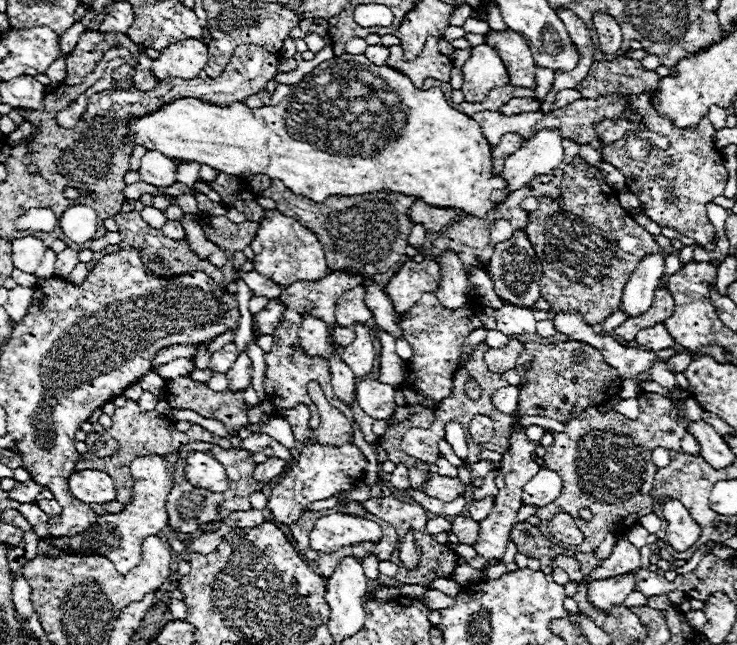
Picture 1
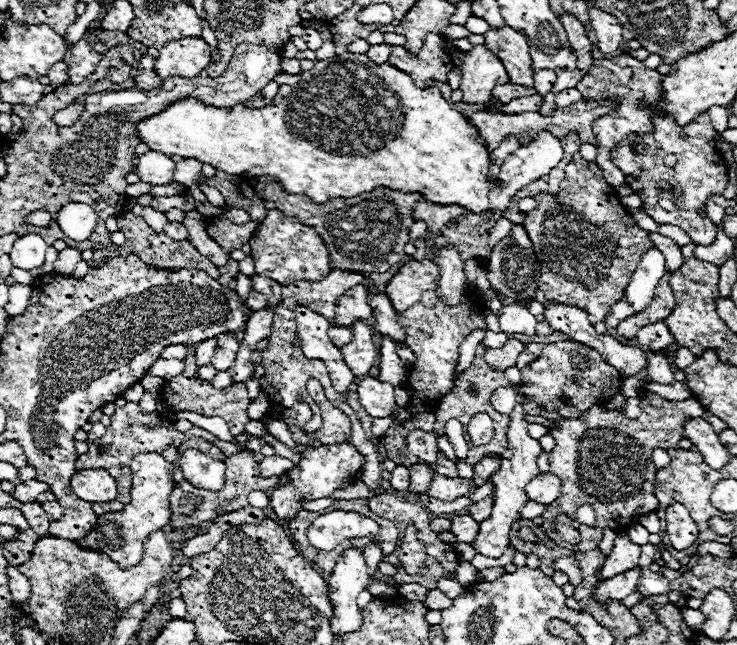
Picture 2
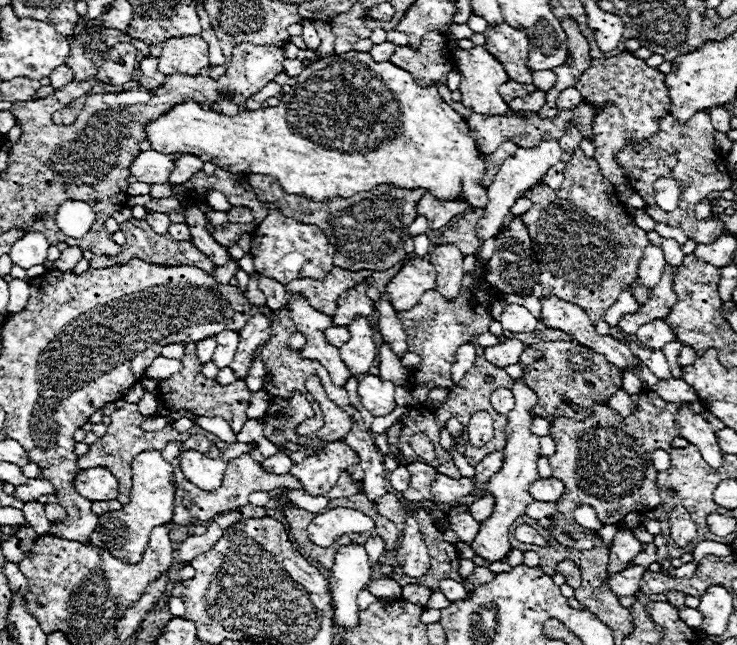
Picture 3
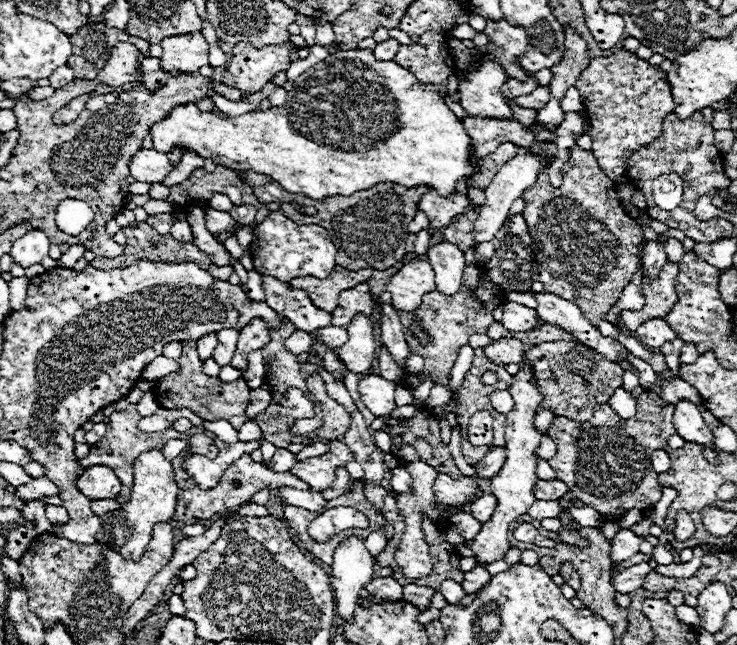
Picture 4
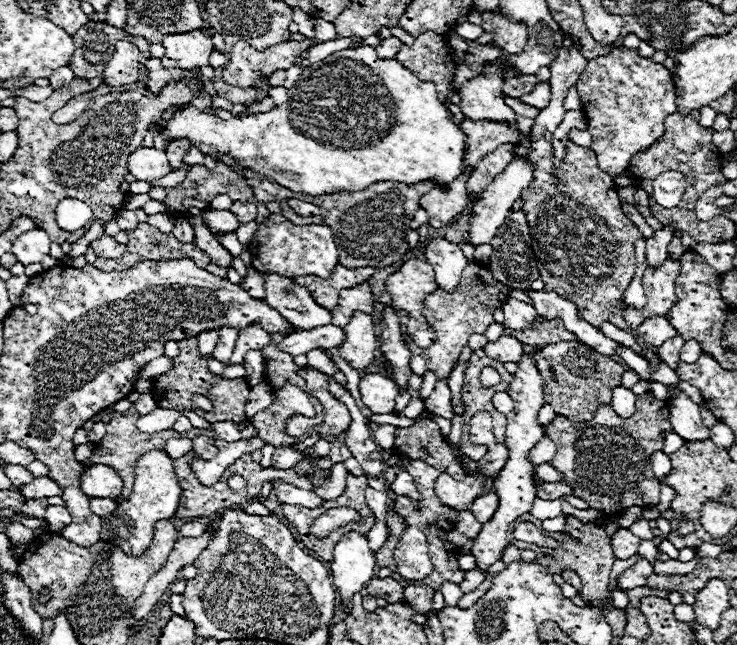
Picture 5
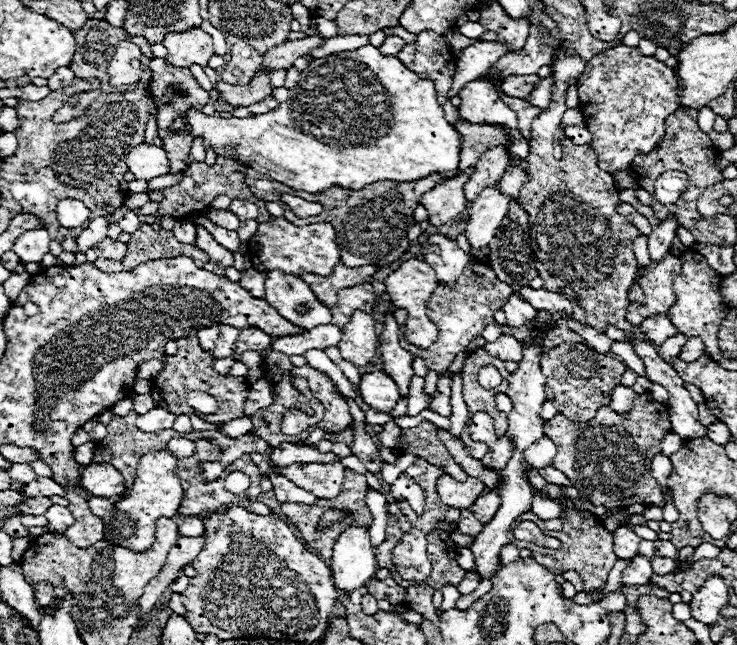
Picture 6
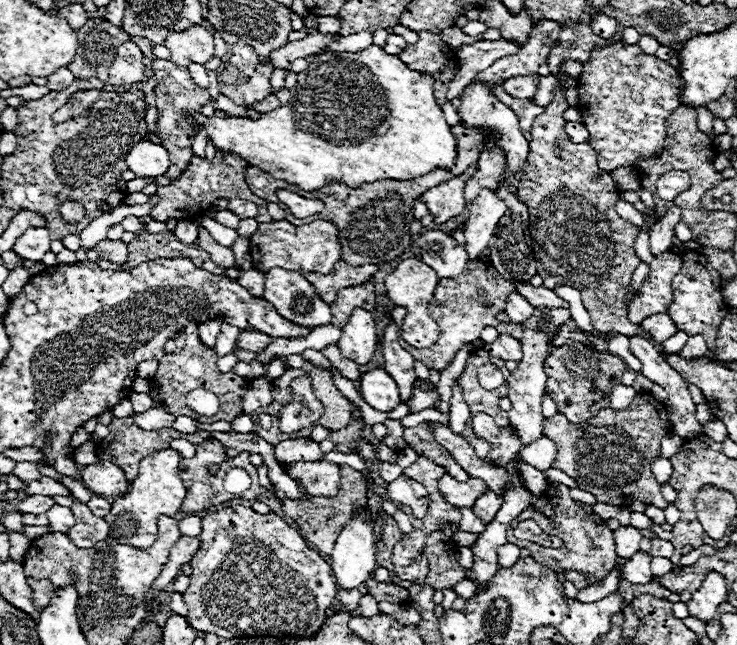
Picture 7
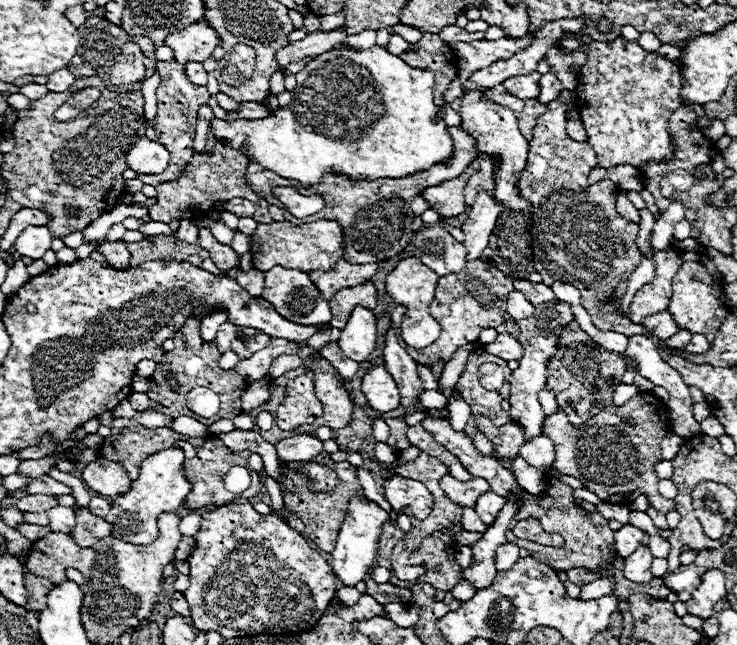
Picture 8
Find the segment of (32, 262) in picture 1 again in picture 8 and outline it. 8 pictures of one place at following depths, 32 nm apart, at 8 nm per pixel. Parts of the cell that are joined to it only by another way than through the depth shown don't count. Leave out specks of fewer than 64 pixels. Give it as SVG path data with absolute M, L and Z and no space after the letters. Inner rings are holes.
M30 226L16 238L14 250L22 256L38 260L44 256L46 250L50 250L50 242L52 242L52 234L46 226Z

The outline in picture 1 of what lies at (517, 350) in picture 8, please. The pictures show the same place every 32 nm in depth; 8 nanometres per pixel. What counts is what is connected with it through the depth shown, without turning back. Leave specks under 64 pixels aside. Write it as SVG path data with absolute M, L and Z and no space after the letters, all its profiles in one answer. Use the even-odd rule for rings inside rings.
M510 340L504 348L490 348L486 354L484 354L484 360L486 360L486 366L492 370L492 372L506 372L510 368L516 368L516 358L520 356L522 352L522 342L518 340Z

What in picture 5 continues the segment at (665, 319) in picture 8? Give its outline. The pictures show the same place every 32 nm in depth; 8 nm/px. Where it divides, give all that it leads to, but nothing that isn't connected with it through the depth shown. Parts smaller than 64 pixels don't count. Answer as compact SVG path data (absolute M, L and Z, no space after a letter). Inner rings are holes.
M654 316L650 320L646 320L638 330L636 330L638 338L652 346L652 348L658 348L662 346L666 340L674 338L678 332L674 332L674 328L668 324L668 320L664 316Z

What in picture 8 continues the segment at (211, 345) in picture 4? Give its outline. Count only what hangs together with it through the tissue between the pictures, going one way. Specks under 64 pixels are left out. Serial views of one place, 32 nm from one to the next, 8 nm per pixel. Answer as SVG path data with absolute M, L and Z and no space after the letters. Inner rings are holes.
M216 312L216 314L210 314L202 320L202 340L206 342L214 342L216 340L216 334L218 334L218 326L222 322L226 322L226 312Z

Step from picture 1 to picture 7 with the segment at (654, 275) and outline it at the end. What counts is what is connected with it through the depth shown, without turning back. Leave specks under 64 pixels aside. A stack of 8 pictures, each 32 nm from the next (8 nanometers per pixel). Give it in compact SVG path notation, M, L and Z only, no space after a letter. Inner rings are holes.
M672 206L664 218L660 218L650 232L650 252L652 256L658 256L662 252L668 252L674 240L674 228L680 222L680 208Z

